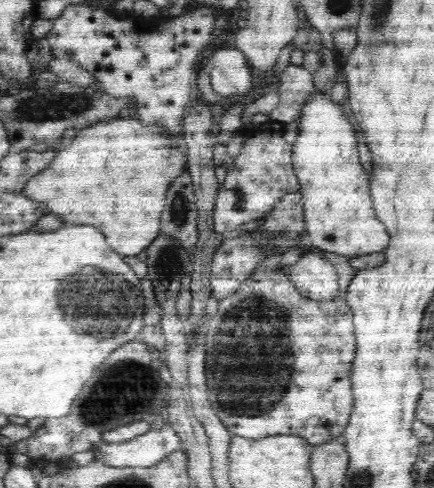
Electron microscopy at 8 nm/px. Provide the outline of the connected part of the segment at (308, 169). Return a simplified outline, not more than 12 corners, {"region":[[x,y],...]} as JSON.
{"region":[[316,92],[292,166],[308,243],[345,258],[382,252],[358,134]]}

